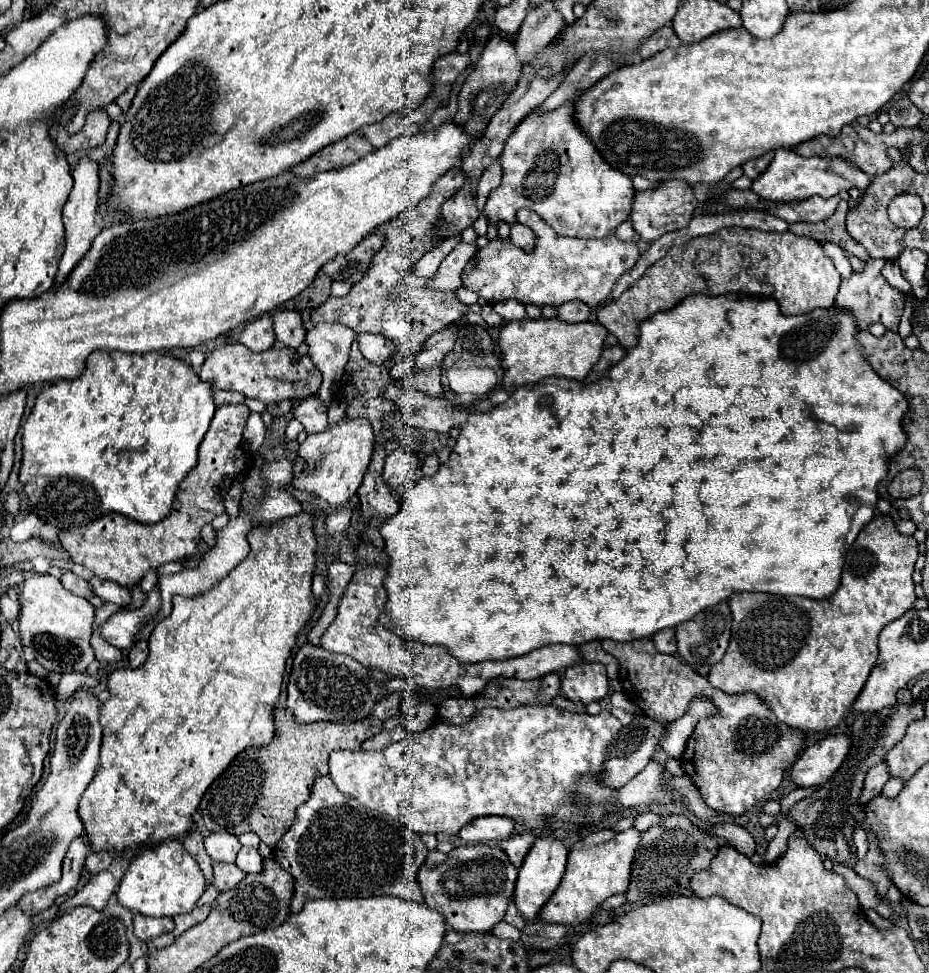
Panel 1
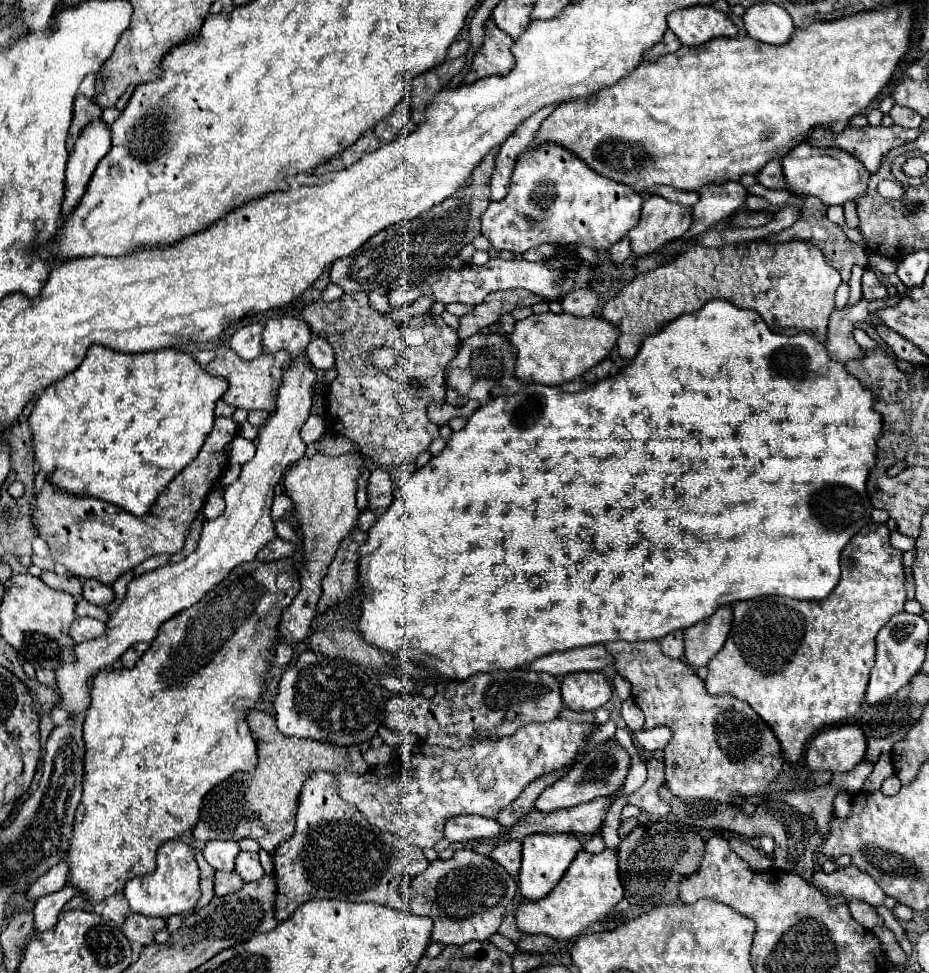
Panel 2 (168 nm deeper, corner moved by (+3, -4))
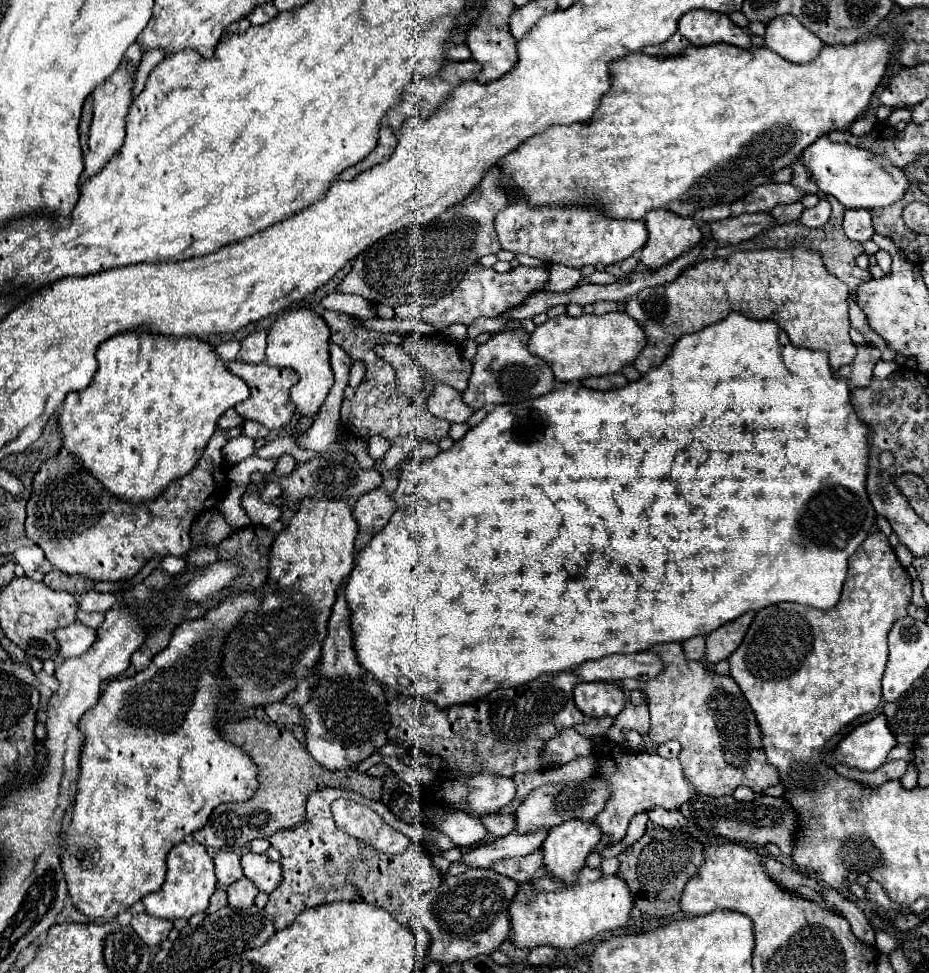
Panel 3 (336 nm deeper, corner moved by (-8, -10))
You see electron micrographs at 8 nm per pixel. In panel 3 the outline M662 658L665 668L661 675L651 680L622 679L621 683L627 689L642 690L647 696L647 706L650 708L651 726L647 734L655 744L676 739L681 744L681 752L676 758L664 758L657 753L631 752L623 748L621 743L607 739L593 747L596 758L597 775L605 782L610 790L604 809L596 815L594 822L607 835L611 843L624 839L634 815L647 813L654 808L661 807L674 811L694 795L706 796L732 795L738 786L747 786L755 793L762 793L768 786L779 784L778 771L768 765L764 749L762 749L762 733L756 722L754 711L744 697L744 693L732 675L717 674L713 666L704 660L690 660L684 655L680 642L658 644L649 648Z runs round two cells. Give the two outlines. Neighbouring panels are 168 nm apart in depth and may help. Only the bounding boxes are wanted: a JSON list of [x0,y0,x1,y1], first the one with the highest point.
[[621,642,778,797],[592,737,697,843]]

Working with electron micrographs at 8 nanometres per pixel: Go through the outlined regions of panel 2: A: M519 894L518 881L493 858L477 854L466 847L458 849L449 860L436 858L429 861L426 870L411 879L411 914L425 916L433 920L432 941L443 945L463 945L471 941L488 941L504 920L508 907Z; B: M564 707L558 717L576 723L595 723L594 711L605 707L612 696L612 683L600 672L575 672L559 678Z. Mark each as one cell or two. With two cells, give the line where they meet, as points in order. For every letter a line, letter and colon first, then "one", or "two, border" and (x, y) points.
A: one
B: two, border (564, 707), (579, 710), (593, 711)

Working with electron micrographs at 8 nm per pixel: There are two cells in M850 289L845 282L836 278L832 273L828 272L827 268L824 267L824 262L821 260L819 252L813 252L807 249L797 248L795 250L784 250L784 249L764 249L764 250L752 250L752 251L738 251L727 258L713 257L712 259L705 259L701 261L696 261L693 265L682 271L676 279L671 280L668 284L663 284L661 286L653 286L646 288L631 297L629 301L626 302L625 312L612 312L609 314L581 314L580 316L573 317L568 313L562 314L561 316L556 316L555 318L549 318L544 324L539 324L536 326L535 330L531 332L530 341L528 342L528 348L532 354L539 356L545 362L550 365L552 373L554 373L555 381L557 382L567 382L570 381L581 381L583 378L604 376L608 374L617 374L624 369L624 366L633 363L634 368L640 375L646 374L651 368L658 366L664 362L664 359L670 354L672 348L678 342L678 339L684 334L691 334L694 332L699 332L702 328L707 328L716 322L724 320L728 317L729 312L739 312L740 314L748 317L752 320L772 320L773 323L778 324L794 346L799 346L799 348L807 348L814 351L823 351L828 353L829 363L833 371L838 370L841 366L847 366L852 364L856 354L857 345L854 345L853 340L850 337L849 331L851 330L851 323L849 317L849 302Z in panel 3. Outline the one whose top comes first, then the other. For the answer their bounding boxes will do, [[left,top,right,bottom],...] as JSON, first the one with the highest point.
[[626,249,857,375],[528,311,646,383]]

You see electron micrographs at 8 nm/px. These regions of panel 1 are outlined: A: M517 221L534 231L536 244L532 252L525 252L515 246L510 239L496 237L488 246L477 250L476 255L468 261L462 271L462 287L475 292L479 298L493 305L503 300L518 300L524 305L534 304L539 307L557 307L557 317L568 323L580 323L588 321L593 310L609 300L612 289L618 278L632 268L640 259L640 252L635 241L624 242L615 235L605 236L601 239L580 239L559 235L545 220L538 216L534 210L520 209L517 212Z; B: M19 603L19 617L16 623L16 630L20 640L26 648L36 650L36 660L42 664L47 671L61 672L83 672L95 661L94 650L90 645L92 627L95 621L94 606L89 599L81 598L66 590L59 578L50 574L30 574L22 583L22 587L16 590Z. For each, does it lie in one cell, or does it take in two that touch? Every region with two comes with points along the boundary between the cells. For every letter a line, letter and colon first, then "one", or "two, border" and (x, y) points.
A: two, border (557, 307), (565, 301), (578, 300), (583, 301), (593, 309)
B: one

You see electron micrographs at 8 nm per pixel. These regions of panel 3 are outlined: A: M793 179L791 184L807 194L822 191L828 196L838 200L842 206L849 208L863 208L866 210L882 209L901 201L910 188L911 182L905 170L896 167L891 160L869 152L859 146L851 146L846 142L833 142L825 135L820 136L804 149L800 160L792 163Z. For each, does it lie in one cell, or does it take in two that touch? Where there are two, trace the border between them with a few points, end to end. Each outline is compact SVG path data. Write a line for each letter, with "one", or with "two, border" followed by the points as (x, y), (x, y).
A: two, border (800, 159), (801, 163), (815, 179), (819, 190)

